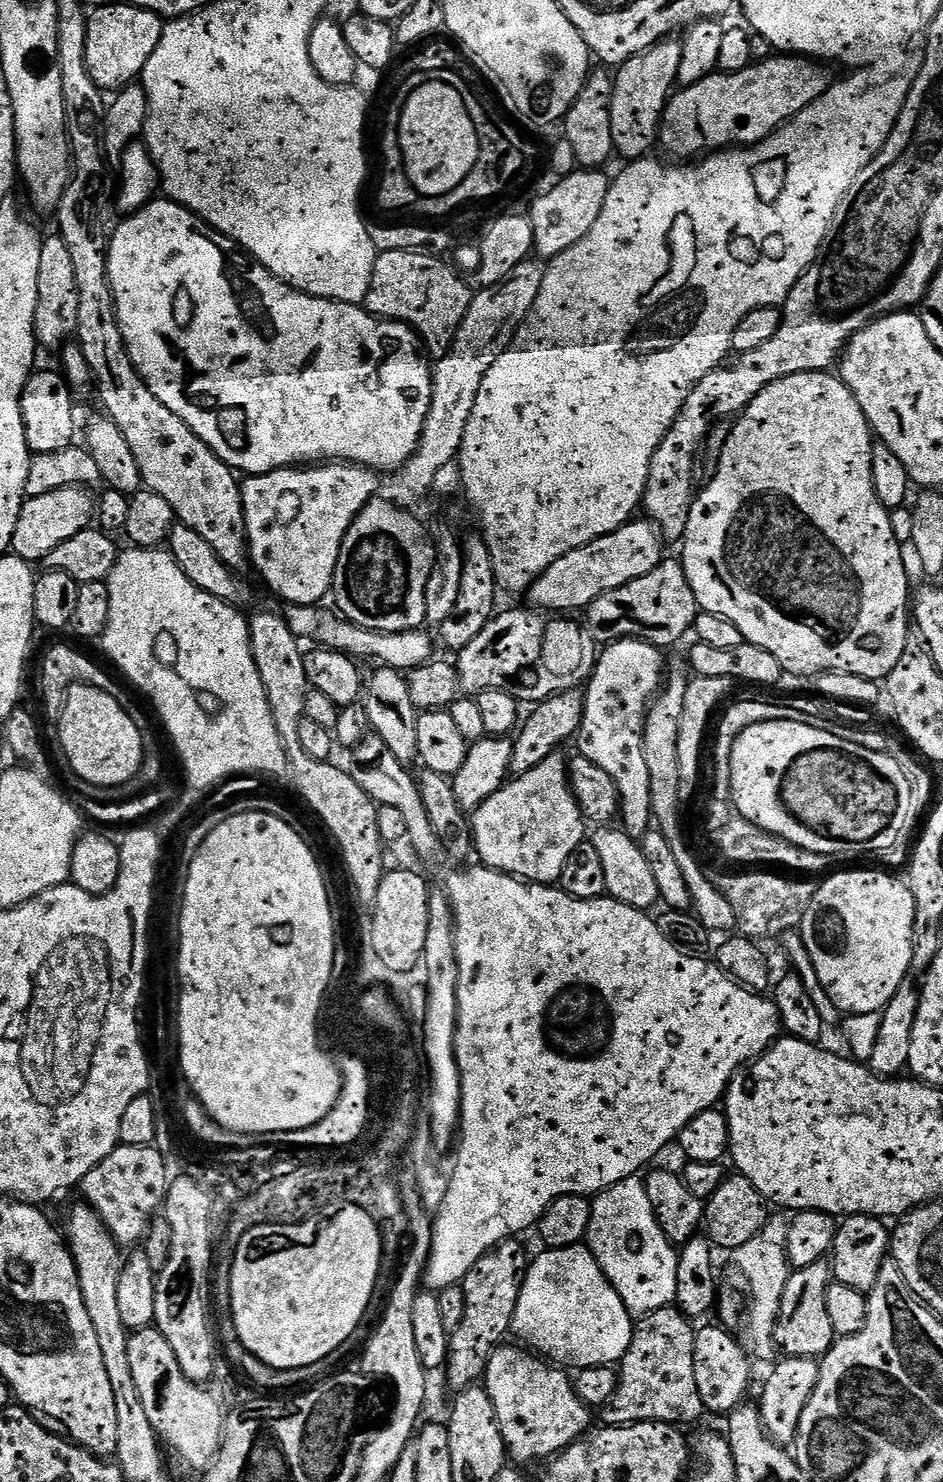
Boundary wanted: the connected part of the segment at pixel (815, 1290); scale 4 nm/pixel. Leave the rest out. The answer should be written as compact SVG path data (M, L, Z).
M827 1259L795 1269L789 1275L774 1330L776 1350L781 1357L816 1360L832 1349L837 1337L834 1326L830 1326L830 1317L826 1315L826 1290L833 1282L832 1265Z

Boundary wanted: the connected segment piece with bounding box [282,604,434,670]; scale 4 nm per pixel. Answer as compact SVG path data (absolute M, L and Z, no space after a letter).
M288 604L286 610L283 609L282 615L292 633L301 641L313 640L311 642L313 645L333 648L335 652L345 652L346 655L359 658L361 661L377 660L375 663L385 668L411 670L433 659L432 640L424 630L400 633L375 632L374 629L364 629L360 625L352 624L331 607L328 607L329 609L324 607L315 604Z

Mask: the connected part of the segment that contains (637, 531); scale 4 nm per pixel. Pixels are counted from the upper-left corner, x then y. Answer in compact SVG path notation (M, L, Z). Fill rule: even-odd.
M644 518L633 519L618 530L558 558L554 566L533 582L526 593L527 599L532 599L537 609L548 614L576 614L579 608L587 610L602 594L618 590L618 586L626 586L634 582L634 578L642 578L642 574L650 574L650 570L665 559L663 546L655 524Z

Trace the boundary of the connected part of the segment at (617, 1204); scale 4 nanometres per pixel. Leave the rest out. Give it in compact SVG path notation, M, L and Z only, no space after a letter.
M639 1175L605 1188L592 1200L586 1247L595 1254L606 1278L614 1290L618 1290L633 1317L648 1316L675 1301L680 1258L662 1230L660 1219L650 1202L650 1194L646 1194L646 1186Z

